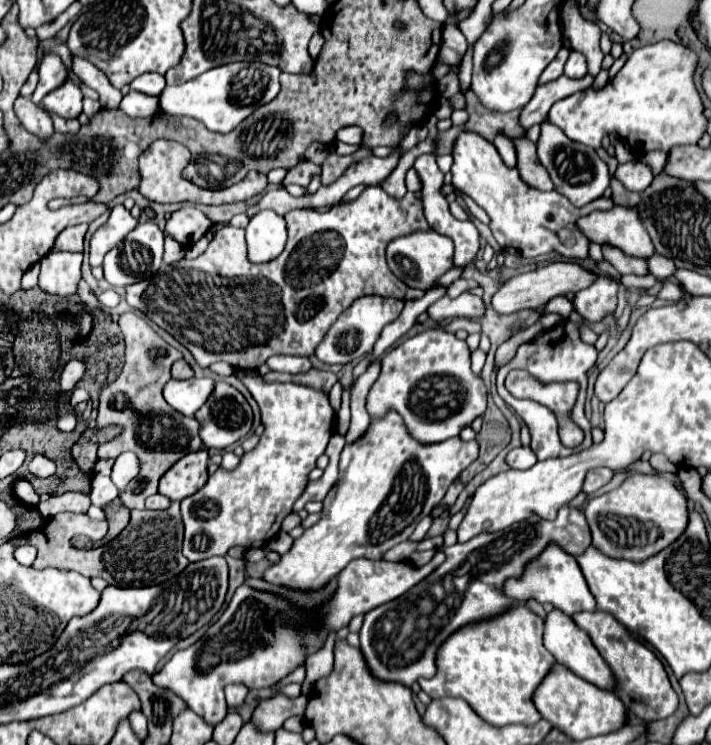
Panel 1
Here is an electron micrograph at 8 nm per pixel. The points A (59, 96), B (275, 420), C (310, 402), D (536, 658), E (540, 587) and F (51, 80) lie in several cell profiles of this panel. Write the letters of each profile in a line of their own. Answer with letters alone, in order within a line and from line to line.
A
B C
D
E
F

